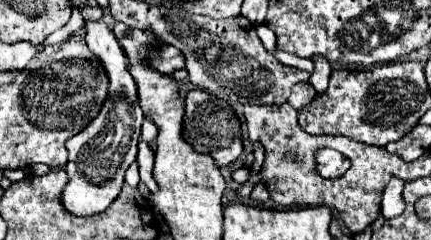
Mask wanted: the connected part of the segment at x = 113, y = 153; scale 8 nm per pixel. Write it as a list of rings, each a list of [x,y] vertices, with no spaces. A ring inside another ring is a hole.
[[[87,19],[85,31],[87,31],[85,41],[89,49],[97,53],[97,57],[101,57],[101,63],[109,73],[109,97],[101,113],[93,119],[93,123],[89,123],[81,133],[77,133],[65,143],[69,151],[69,163],[65,167],[65,171],[69,173],[69,183],[61,197],[65,209],[81,217],[105,211],[107,205],[111,205],[117,193],[121,191],[121,185],[125,181],[125,171],[137,157],[137,141],[143,123],[143,113],[141,107],[137,105],[137,85],[129,73],[127,59],[113,31],[105,25],[103,19],[97,21]]]

